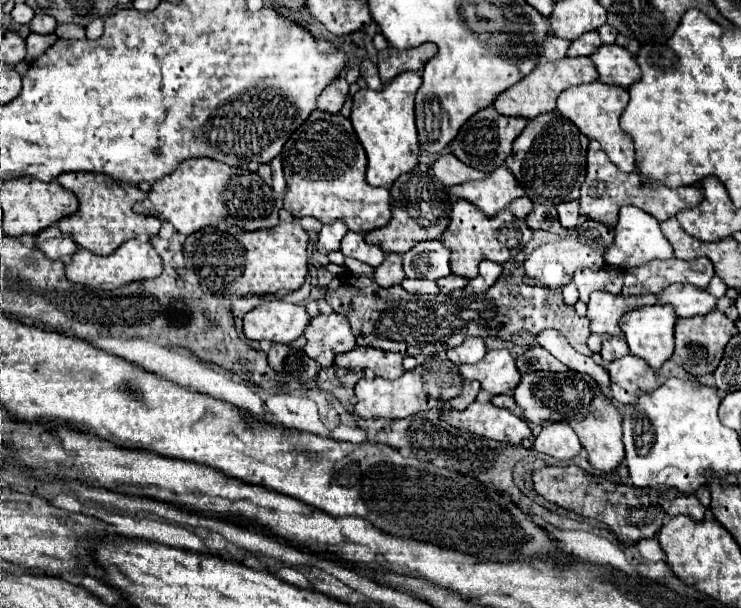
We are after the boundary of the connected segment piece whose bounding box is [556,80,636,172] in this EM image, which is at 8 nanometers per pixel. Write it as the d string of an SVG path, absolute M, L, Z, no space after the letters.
M600 80L590 82L590 84L582 84L582 86L572 86L572 88L564 90L556 102L556 110L564 118L572 120L584 136L588 136L590 140L598 140L602 150L608 154L608 158L620 170L632 172L632 170L636 170L634 144L632 144L630 136L626 132L622 132L622 128L618 124L620 114L624 112L626 106L628 106L628 90L622 86L606 86Z

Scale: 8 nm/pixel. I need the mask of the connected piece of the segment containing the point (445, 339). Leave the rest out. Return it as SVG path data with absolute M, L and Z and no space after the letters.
M340 274L328 284L326 302L334 308L334 312L344 314L350 320L358 346L400 352L404 356L438 354L462 344L468 336L496 336L520 346L530 346L536 344L534 336L544 328L564 332L568 342L580 354L592 356L592 350L586 344L590 336L588 318L580 318L572 306L564 304L562 290L498 280L484 294L454 290L450 294L420 296L404 292L402 286L380 288L372 278L366 276Z

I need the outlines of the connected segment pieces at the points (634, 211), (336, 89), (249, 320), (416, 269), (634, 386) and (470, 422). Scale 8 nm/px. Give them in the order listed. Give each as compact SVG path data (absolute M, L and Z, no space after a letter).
M636 206L620 208L620 218L618 218L618 224L614 226L614 234L616 236L614 236L612 248L608 248L608 252L604 256L606 262L612 266L626 270L626 268L636 268L640 264L646 264L650 260L668 260L674 256L674 248L662 234L660 222L652 214L648 214Z
M336 78L332 84L328 84L328 88L322 90L322 94L316 100L316 108L328 114L338 114L346 94L348 94L348 82L344 78Z
M270 300L244 316L244 334L250 340L270 340L290 344L304 334L308 312L302 304Z
M424 240L404 254L406 278L438 280L450 276L450 248L442 240Z
M628 354L624 358L618 358L606 366L610 370L610 382L612 382L612 398L620 404L632 404L638 396L638 392L652 392L662 382L666 382L670 376L682 378L682 380L696 380L690 372L684 372L678 364L668 360L662 368L652 370L644 360Z
M472 402L462 412L450 414L450 424L460 430L468 430L478 436L488 436L492 440L520 444L526 438L534 438L526 420L514 416L510 410L496 408L494 404Z

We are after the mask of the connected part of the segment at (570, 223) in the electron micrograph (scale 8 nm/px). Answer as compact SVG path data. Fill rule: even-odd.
M564 202L558 206L558 218L564 228L574 228L580 224L580 214L578 214L578 202Z

